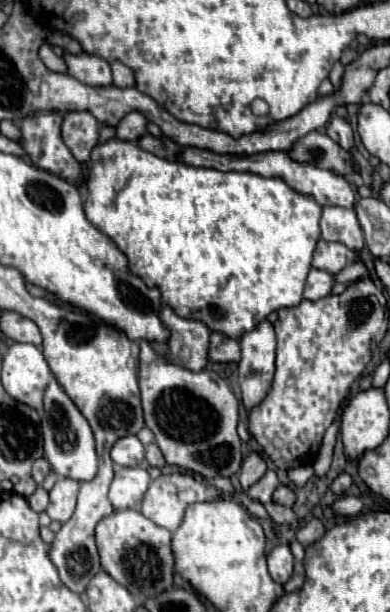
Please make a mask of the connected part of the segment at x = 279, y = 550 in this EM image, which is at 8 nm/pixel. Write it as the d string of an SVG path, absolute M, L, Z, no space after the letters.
M278 544L268 554L270 576L274 578L274 582L286 584L290 580L290 576L292 576L292 568L294 568L294 556L290 552L290 546L288 544Z

